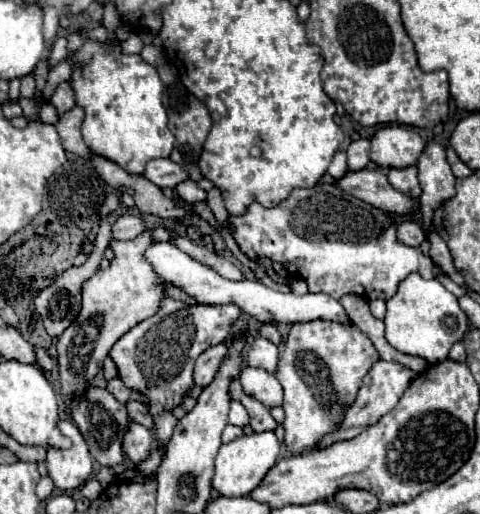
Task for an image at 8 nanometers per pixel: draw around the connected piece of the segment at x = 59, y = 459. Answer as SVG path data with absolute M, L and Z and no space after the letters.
M59 422L59 430L73 442L67 450L47 450L47 472L63 492L79 490L93 472L93 460L87 442L73 422Z

